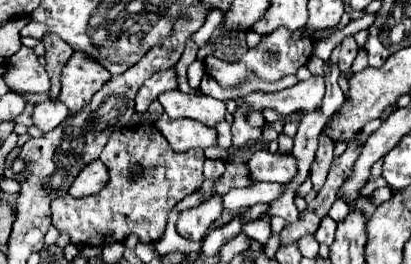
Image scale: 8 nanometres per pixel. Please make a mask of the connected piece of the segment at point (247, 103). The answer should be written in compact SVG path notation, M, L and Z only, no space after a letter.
M312 75L308 81L300 81L298 85L284 91L276 93L254 91L246 97L236 99L236 105L246 107L250 111L274 109L280 115L288 115L294 111L318 111L322 105L322 95L324 95L324 79Z

